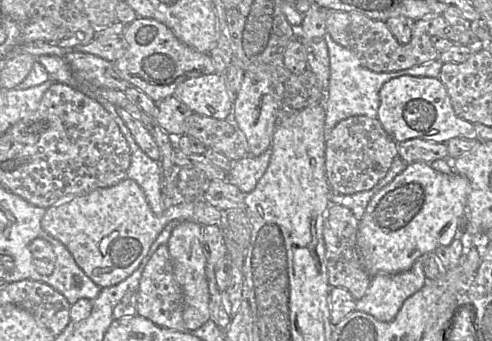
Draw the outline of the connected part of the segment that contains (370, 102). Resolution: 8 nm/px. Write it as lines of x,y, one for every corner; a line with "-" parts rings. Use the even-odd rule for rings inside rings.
327,33
322,37
329,53
329,85
325,104
325,132
329,132
338,122
351,116
377,118
380,105
379,92
382,86
393,78
410,75
415,77
438,77
443,63
438,59
396,72
373,72
362,66
359,59
347,47
333,41

